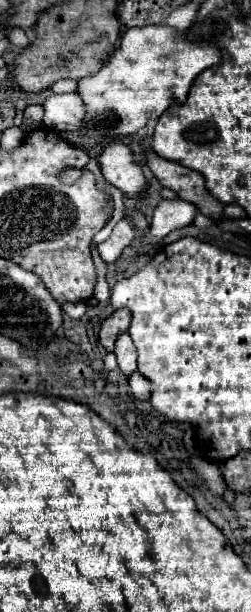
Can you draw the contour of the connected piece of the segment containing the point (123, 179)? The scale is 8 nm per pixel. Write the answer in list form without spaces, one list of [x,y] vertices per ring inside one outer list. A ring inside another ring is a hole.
[[[114,142],[100,154],[100,166],[104,178],[132,198],[140,198],[146,188],[146,178],[136,166],[132,152],[122,144]]]

